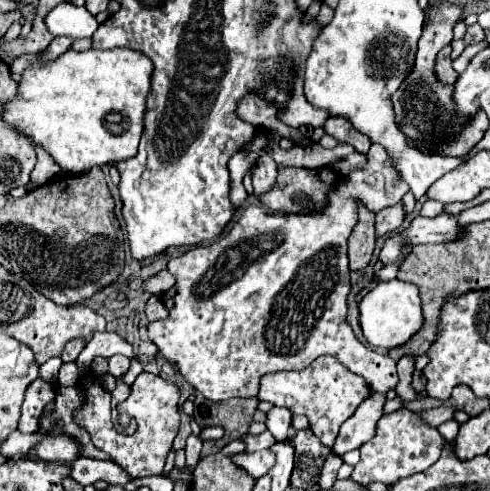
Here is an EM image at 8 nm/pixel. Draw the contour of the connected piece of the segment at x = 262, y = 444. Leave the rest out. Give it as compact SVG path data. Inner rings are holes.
M265 431L265 433L261 433L261 435L255 435L255 437L253 437L253 435L245 435L243 441L247 443L247 451L267 449L269 445L275 443L275 439L273 439L273 435L269 435L269 431Z

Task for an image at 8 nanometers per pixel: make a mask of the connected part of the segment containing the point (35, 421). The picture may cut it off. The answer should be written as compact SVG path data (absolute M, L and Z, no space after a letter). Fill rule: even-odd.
M35 379L25 393L25 401L21 407L21 419L19 419L19 431L21 433L37 433L39 431L39 415L41 407L49 403L49 399L55 399L55 387L43 379Z

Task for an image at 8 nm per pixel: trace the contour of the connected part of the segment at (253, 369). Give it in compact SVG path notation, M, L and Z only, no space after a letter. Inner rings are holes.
M377 143L371 145L371 149L367 151L367 163L359 169L353 169L343 181L337 183L337 187L333 191L329 191L329 197L327 197L327 205L317 211L317 213L309 213L309 215L301 215L301 213L291 213L291 215L267 215L261 207L255 207L255 205L249 205L249 207L243 207L241 211L241 217L237 219L235 227L221 239L213 241L211 245L205 245L205 247L195 247L187 253L183 253L181 257L173 257L169 259L169 265L167 269L177 277L177 283L161 295L165 307L169 309L169 317L165 321L153 321L149 323L149 339L159 347L159 353L175 363L179 367L179 373L201 393L205 395L209 401L225 401L225 399L233 399L233 397L257 397L257 385L259 385L259 379L265 375L265 373L271 373L271 371L301 371L305 369L307 365L311 365L317 357L321 355L333 355L337 357L347 369L355 371L357 375L363 375L365 381L371 385L371 389L375 389L377 393L387 393L391 389L395 389L399 377L397 377L397 369L395 369L395 361L389 359L389 355L379 355L371 349L367 349L365 345L361 345L357 341L357 337L353 335L353 329L349 327L347 323L347 295L351 291L351 283L349 283L349 269L347 269L347 239L353 231L353 227L357 225L357 205L363 203L371 213L377 213L385 207L391 207L395 203L401 201L401 197L409 191L409 185L403 181L401 173L397 171L391 155Z

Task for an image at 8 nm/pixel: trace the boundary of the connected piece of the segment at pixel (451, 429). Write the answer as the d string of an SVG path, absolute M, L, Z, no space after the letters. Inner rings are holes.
M451 419L439 425L438 430L447 441L453 441L458 435L459 427L460 424Z

